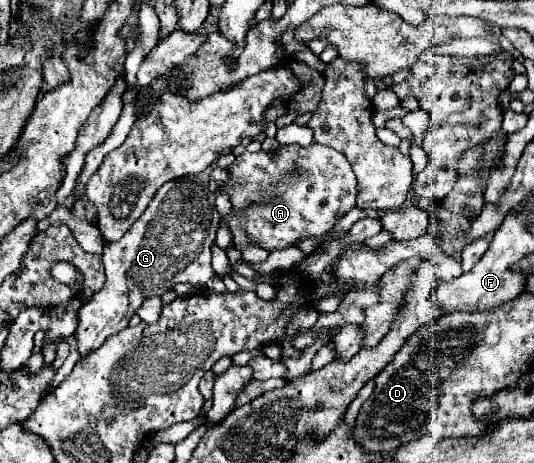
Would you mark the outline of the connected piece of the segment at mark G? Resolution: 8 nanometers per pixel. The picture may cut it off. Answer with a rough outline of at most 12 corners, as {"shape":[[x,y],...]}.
{"shape":[[214,167],[162,185],[104,245],[106,283],[78,309],[80,359],[146,297],[214,277]]}

